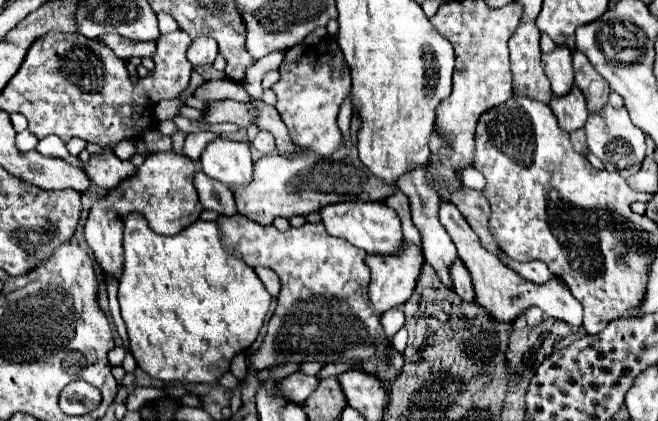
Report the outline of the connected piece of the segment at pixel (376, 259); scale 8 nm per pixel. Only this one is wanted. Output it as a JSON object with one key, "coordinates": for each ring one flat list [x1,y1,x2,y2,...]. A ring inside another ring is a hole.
{"coordinates":[[403,244,403,252,399,256,365,256,365,264,369,266,371,270,371,280,369,280,369,286,367,286,367,296,369,296,369,304,371,308,383,316,387,310,391,308,397,308,401,304,407,302,407,298,413,294,413,288,415,288,415,282,419,278,419,272,421,272,421,262,423,262,423,256,421,256,421,250,417,246,411,246,411,244]]}

